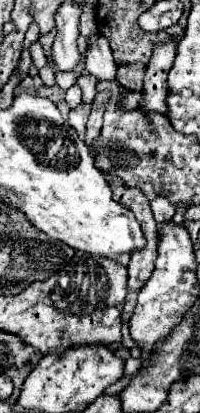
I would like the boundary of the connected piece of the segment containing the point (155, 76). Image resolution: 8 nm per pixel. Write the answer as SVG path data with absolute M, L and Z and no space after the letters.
M164 41L164 45L156 45L150 57L150 63L144 73L144 111L158 111L166 115L166 95L168 83L166 75L172 69L176 57L176 41Z

